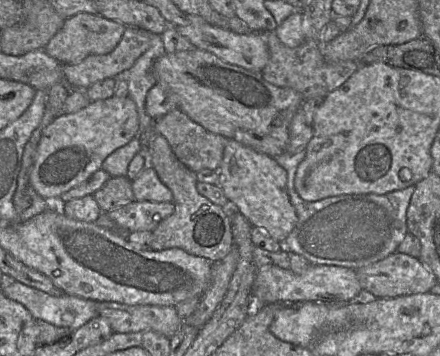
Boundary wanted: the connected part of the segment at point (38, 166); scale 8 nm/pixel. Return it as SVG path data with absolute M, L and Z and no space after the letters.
M112 96L104 100L91 101L89 105L75 113L62 113L42 131L29 184L43 198L56 201L63 193L83 183L93 173L101 169L104 160L113 151L129 143L139 133L140 126L136 104L129 96Z

